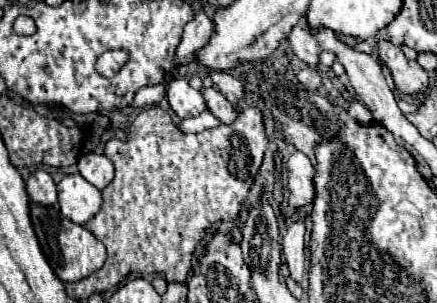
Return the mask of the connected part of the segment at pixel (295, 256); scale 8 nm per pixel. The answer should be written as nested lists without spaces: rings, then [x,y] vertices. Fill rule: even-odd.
[[[303,221],[291,223],[281,243],[283,243],[283,255],[287,261],[291,279],[301,283],[303,265],[305,265],[305,223]]]

